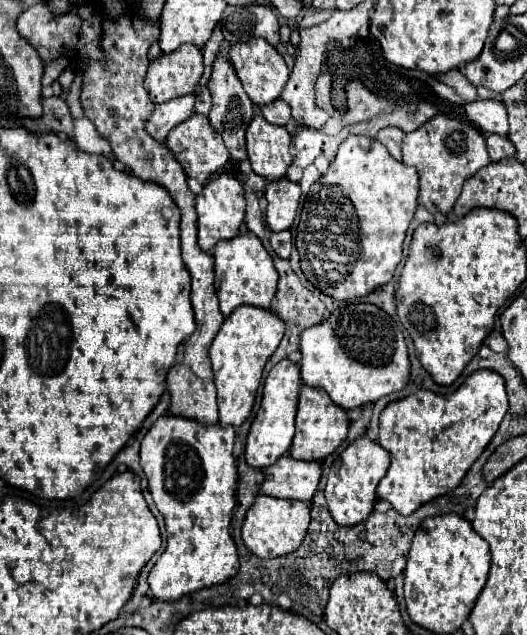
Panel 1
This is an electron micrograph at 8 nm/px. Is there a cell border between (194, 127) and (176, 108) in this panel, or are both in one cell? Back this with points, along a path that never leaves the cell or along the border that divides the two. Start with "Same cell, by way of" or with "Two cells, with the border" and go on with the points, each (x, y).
Two cells, with the border (164, 143), (166, 137), (171, 133), (171, 130), (174, 129), (174, 127), (181, 125), (184, 121), (187, 121), (195, 112)

